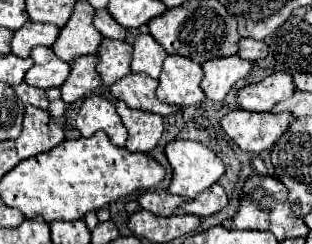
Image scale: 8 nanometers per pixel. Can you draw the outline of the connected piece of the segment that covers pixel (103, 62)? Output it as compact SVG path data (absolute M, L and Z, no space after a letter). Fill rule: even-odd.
M103 39L99 49L97 49L97 73L101 75L103 83L109 87L117 79L125 77L131 73L129 63L131 63L131 53L133 47L125 41L113 41L113 39Z

